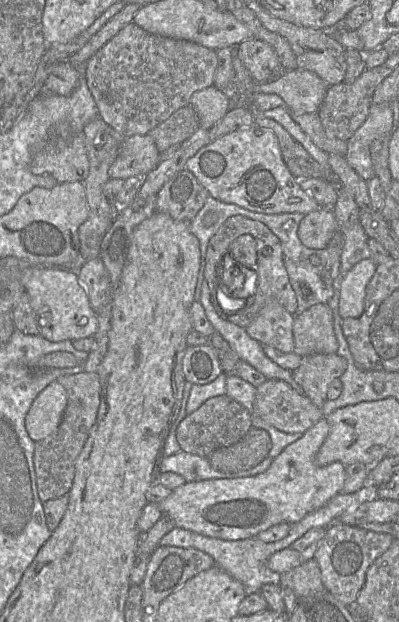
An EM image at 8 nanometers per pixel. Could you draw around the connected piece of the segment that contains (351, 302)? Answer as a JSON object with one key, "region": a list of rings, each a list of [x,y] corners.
{"region":[[[372,258],[364,259],[343,275],[338,310],[340,316],[357,318],[364,310],[366,288],[376,272],[377,264]]]}

